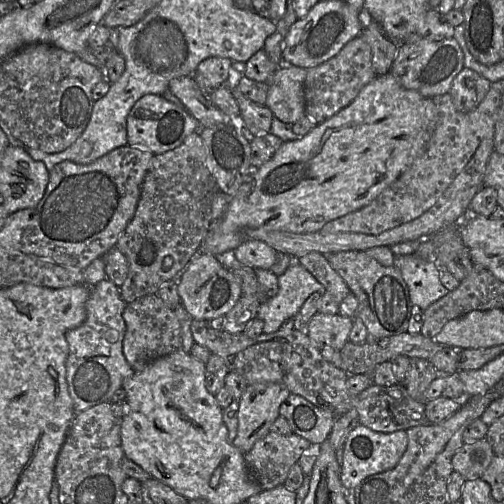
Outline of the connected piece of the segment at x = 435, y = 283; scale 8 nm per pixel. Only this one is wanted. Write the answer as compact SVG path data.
M416 254L395 255L394 265L405 281L412 305L423 311L449 293L440 281L441 268Z

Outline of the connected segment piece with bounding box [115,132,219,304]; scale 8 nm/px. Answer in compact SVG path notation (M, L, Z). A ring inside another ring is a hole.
M198 132L187 136L177 148L154 155L141 185L135 214L115 246L128 261L128 275L119 288L121 297L126 304L132 303L138 298L156 294L159 287L168 280L177 281L190 260L200 252L200 247L208 235L212 224L211 201L218 191L216 180L208 169L206 149ZM166 256L173 258L173 264L168 270L163 268L163 260Z

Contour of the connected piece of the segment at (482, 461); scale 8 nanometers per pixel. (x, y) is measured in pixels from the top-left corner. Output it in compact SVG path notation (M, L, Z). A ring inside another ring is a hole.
M486 438L464 443L452 458L453 470L466 480L481 478L494 456L494 450Z

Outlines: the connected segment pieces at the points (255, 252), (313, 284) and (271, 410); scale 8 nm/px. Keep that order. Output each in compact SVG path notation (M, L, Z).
M246 239L235 250L237 260L253 269L270 270L278 261L279 253L261 240Z
M295 259L278 281L278 293L261 303L257 313L256 318L264 322L263 332L271 334L278 331L290 318L295 318L295 328L305 329L306 326L298 323L299 310L311 294L324 294L324 286Z
M280 383L249 384L238 400L238 430L232 445L242 453L250 451L257 440L271 431L271 425L280 416L280 405L290 393L288 388Z

